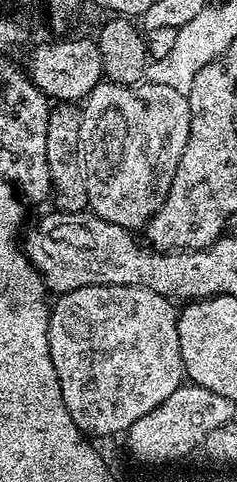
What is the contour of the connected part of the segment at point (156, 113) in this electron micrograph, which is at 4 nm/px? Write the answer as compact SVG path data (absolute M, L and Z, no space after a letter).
M106 79L82 102L81 155L83 171L87 174L87 204L90 212L114 225L132 231L146 226L150 217L159 212L169 187L173 187L173 175L177 175L177 163L185 155L185 143L189 143L191 108L187 94L173 91L162 83L142 80L138 85L118 85Z

